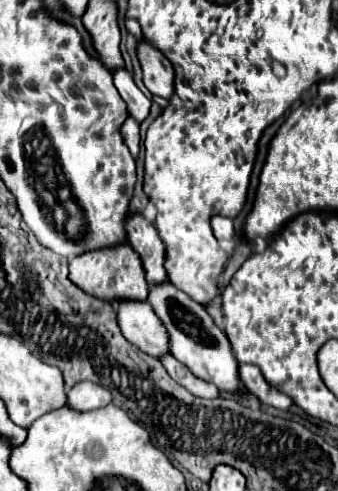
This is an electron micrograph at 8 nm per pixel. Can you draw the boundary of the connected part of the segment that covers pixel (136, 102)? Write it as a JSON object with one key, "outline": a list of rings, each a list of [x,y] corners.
{"outline":[[[118,70],[116,74],[116,84],[118,84],[118,92],[124,98],[124,102],[128,104],[128,114],[142,124],[150,112],[150,100],[138,90],[138,86],[134,84],[132,76],[128,70]]]}

